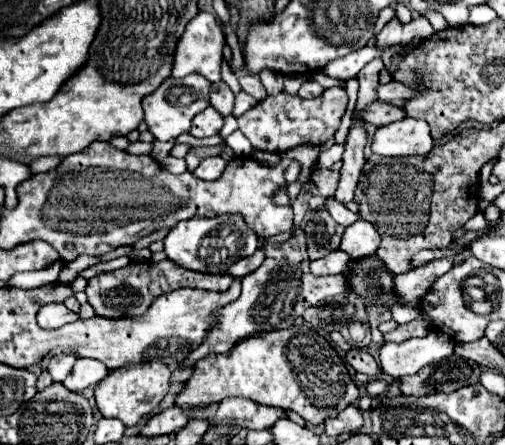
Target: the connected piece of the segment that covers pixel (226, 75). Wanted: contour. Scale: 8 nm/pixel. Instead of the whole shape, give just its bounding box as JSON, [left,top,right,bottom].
[221,59,242,93]

